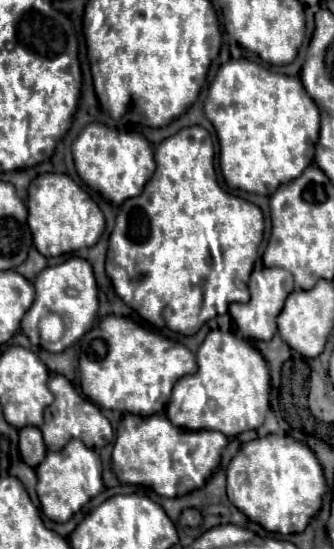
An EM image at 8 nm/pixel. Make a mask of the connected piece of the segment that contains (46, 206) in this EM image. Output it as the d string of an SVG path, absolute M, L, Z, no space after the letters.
M40 174L28 188L28 226L38 252L50 258L94 246L106 222L98 204L68 174Z

